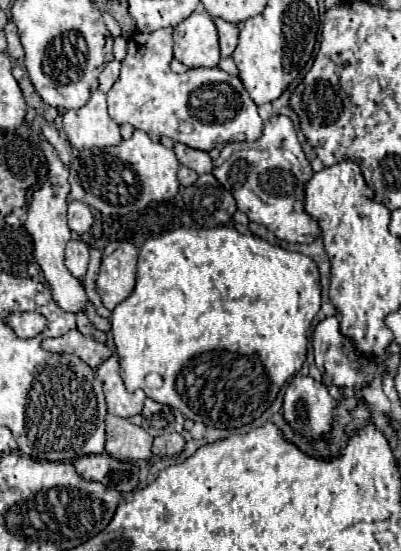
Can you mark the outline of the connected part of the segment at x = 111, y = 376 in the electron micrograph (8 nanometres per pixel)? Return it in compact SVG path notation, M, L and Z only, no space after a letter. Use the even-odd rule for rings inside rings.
M110 356L98 370L98 378L104 384L104 394L106 394L106 404L108 404L108 412L114 416L122 416L122 418L132 418L134 414L142 412L146 394L142 390L136 392L126 392L124 382L118 374L118 358Z

